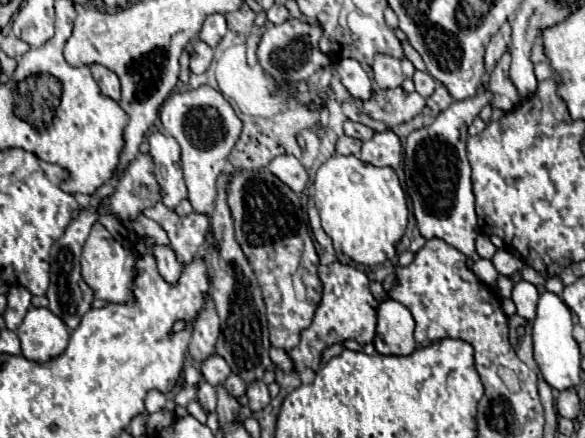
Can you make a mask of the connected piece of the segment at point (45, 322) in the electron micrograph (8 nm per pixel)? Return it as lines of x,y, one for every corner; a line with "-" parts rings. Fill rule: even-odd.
30,307
16,333
22,343
22,355
38,363
60,355
70,339
68,325
46,307

